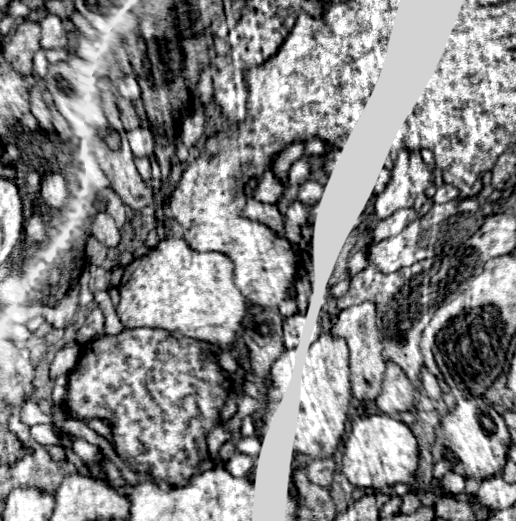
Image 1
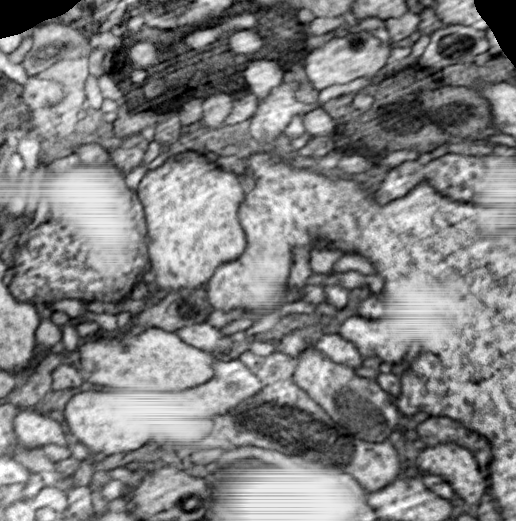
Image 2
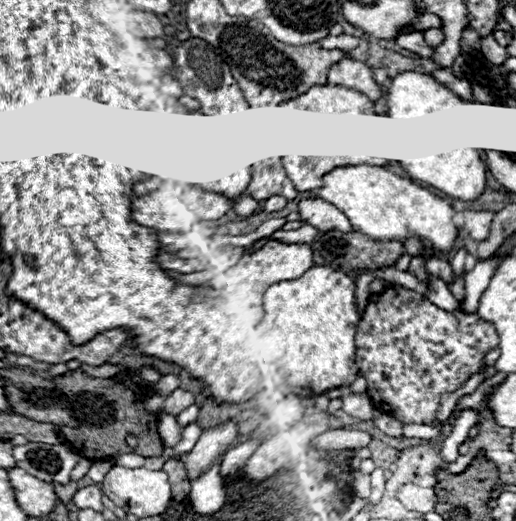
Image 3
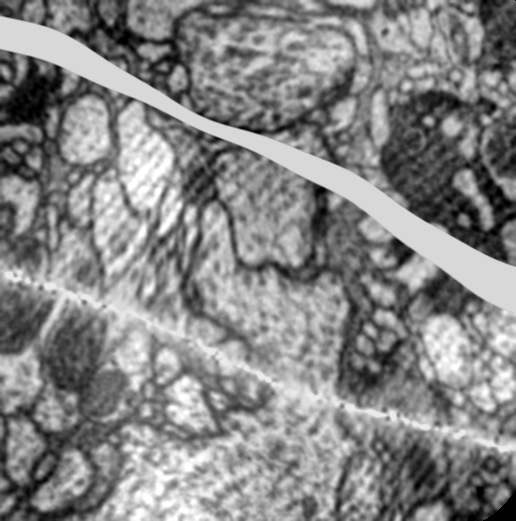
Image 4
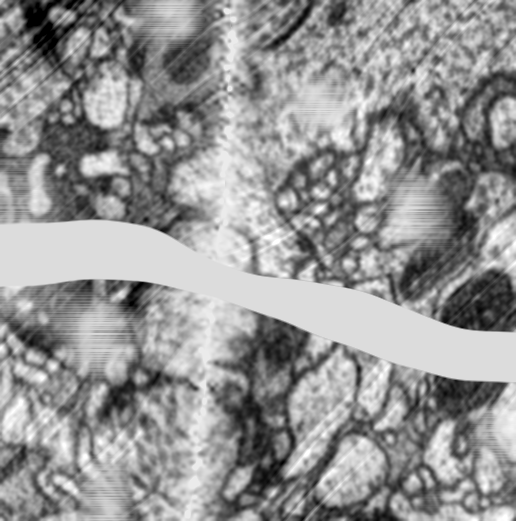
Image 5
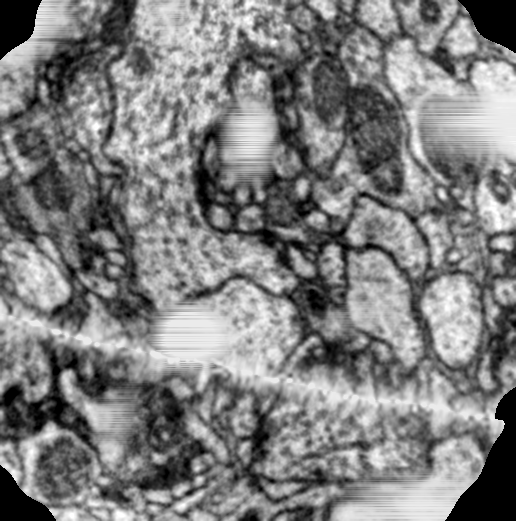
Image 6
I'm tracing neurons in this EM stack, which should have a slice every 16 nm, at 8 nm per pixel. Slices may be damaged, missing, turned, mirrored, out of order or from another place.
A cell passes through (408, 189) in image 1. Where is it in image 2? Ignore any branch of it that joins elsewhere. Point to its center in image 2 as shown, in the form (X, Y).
(389, 339)

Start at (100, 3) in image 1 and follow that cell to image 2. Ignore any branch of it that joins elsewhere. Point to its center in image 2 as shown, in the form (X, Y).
(456, 45)

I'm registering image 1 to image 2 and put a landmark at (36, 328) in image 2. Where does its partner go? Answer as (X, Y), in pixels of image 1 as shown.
(229, 475)

